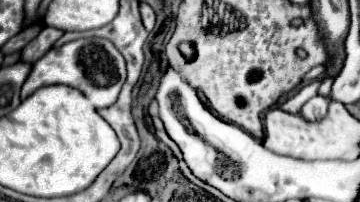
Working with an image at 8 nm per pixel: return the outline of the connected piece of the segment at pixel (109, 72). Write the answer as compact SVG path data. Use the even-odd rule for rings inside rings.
M78 39L60 49L50 49L40 61L34 63L28 81L22 85L22 99L44 85L70 85L80 89L96 109L110 107L118 101L122 85L126 81L126 61L122 53L108 39Z

